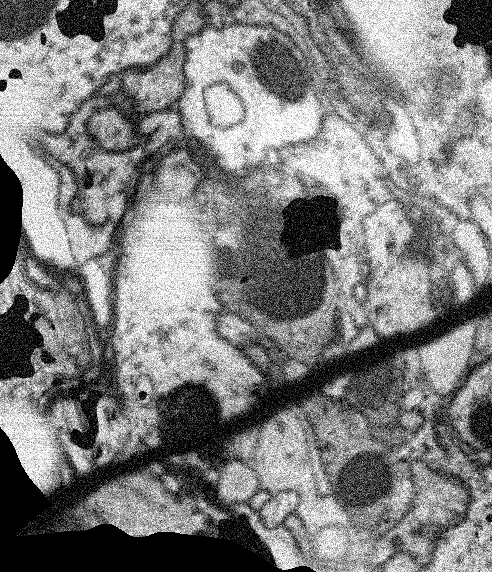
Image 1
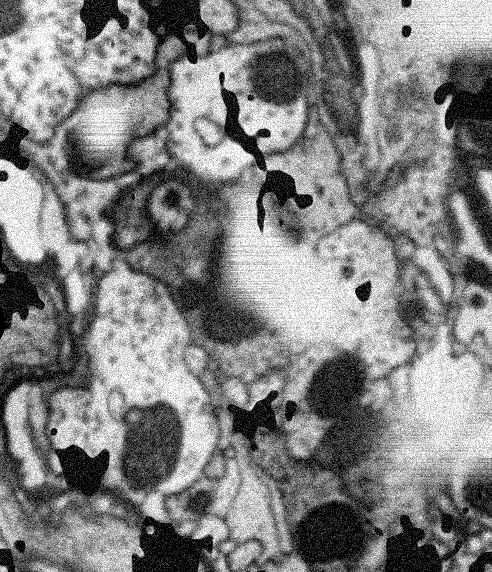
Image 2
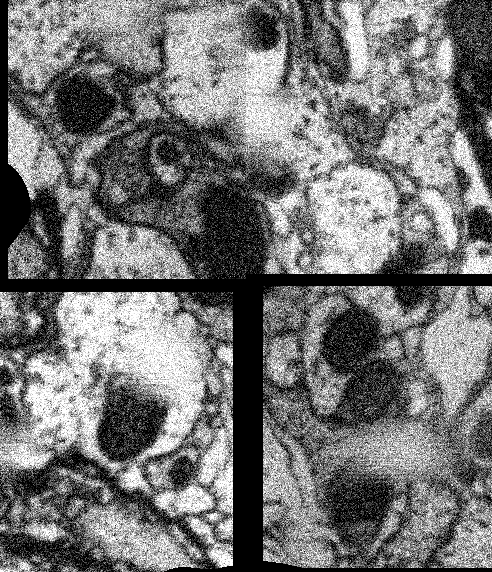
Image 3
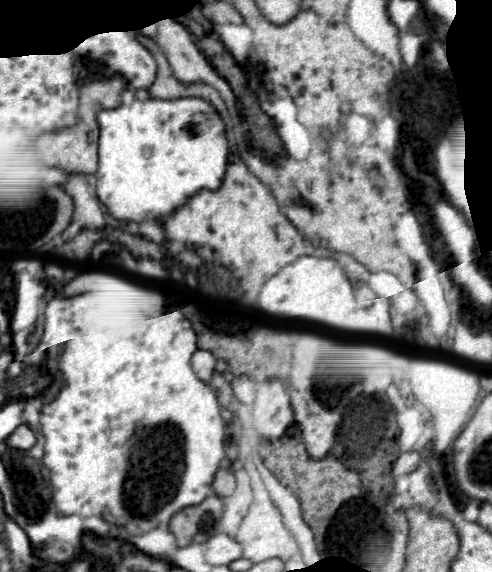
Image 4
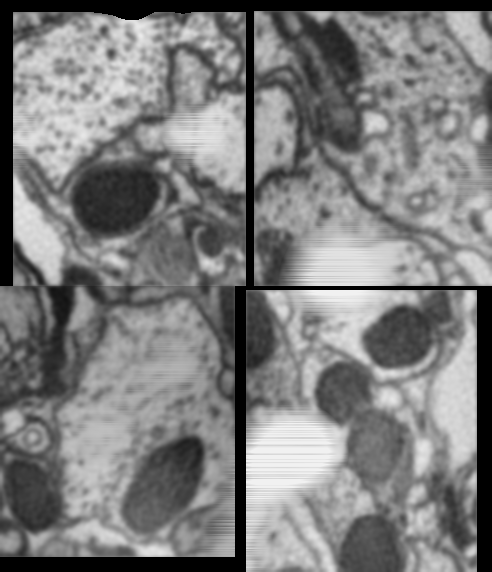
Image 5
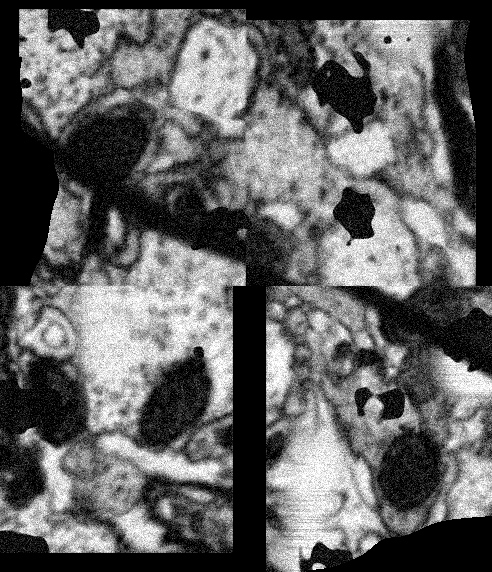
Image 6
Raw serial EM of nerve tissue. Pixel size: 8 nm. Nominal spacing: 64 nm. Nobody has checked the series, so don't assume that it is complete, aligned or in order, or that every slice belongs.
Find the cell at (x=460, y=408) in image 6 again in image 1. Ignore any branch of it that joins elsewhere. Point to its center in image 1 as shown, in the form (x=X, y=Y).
(x=411, y=420)

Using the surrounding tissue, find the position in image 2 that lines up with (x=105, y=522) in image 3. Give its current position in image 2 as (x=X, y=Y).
(x=123, y=558)

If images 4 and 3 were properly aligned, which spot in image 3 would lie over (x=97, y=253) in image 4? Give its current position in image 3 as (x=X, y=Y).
(x=158, y=143)

